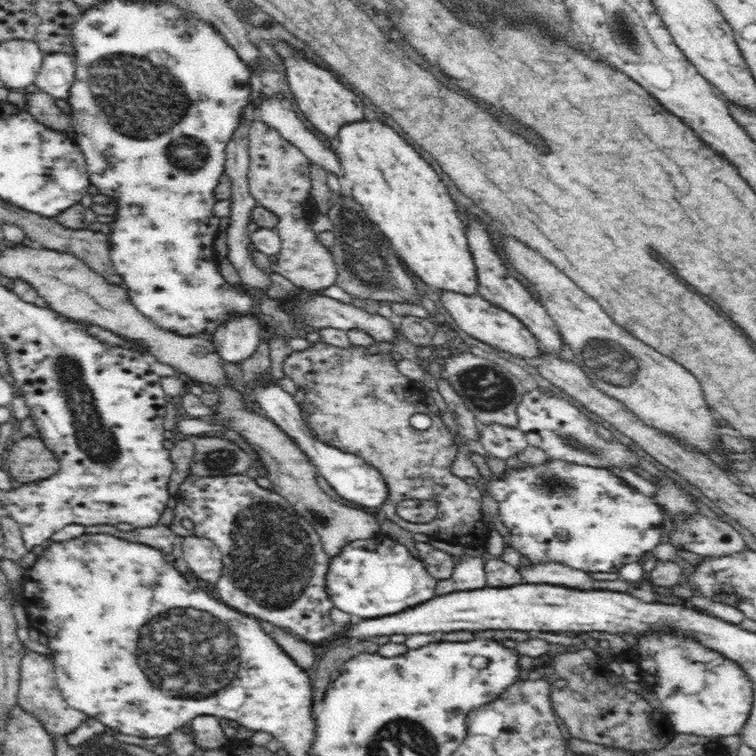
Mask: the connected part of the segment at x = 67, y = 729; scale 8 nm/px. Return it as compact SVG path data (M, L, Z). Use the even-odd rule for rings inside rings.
M26 652L20 660L20 692L18 692L18 706L26 710L28 714L36 716L40 724L52 734L52 736L68 736L70 732L78 730L78 726L88 718L84 712L74 710L68 706L66 700L62 700L58 684L56 684L56 666L52 660L48 660L44 654Z

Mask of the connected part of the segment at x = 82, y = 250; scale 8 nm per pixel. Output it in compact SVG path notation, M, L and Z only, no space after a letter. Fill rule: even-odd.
M14 204L8 206L8 216L6 220L10 224L16 224L20 226L26 236L30 236L32 240L36 240L36 244L40 248L48 248L48 250L58 250L62 254L72 254L76 256L78 260L82 260L84 264L88 264L88 268L92 268L96 274L104 276L108 282L116 284L116 286L124 286L122 284L122 276L114 270L114 264L110 260L110 238L102 232L92 232L92 230L72 230L72 228L66 228L62 226L60 222L56 220L48 220L44 216L38 216L34 212L20 212L20 208L14 208Z

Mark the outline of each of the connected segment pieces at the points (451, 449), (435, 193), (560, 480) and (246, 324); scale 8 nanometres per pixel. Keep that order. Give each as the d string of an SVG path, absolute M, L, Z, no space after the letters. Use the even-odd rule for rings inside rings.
M312 342L308 348L304 350L296 350L290 352L284 362L282 368L286 372L286 378L290 378L298 390L304 390L304 406L312 408L312 428L316 428L316 432L320 432L318 438L320 442L324 440L326 444L340 448L342 452L352 452L360 458L364 458L364 462L378 466L380 474L386 478L388 488L390 488L390 498L386 500L386 504L380 504L380 520L388 520L388 524L400 524L402 528L414 532L414 534L428 534L428 536L436 536L436 540L444 540L452 546L462 546L462 548L482 548L486 544L486 534L490 532L490 528L484 524L484 514L482 514L482 492L476 486L468 486L462 478L452 474L452 462L456 462L456 444L454 444L454 436L450 436L450 432L446 430L446 426L442 424L442 418L438 414L432 414L428 410L428 406L422 406L420 402L420 414L428 414L428 418L432 420L432 426L428 430L416 430L408 424L408 418L416 412L418 414L418 396L412 396L412 392L408 392L408 396L404 396L402 390L410 390L410 378L402 376L396 368L396 360L390 354L370 354L366 346L350 346L350 348L338 348L338 346L330 346L326 342ZM406 498L414 498L414 500L430 500L436 506L436 518L428 524L414 524L414 522L406 522L398 516L396 506L406 500Z
M358 122L348 124L338 132L338 158L344 174L354 182L352 184L352 198L360 204L364 214L376 222L390 242L396 256L402 260L404 268L418 276L428 288L432 290L448 290L458 294L478 294L476 284L476 264L472 250L468 248L466 230L456 214L454 202L448 196L448 190L442 182L438 182L438 174L420 158L414 148L410 148L392 128L380 122Z
M548 458L540 466L522 464L508 468L504 474L486 478L486 494L498 504L498 514L508 530L508 548L530 560L532 564L560 562L588 574L618 572L628 562L638 562L642 554L652 552L664 542L666 516L656 500L646 498L608 468L590 468L556 458Z
M244 314L218 326L218 330L212 334L212 342L224 364L240 366L240 362L248 360L258 350L262 334L264 326L256 320L256 316Z

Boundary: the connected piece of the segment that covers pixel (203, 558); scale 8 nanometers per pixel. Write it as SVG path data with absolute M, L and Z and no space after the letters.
M190 534L182 542L182 552L184 552L184 562L190 566L190 570L198 578L212 582L212 584L220 580L224 558L212 540L204 540L204 538Z

